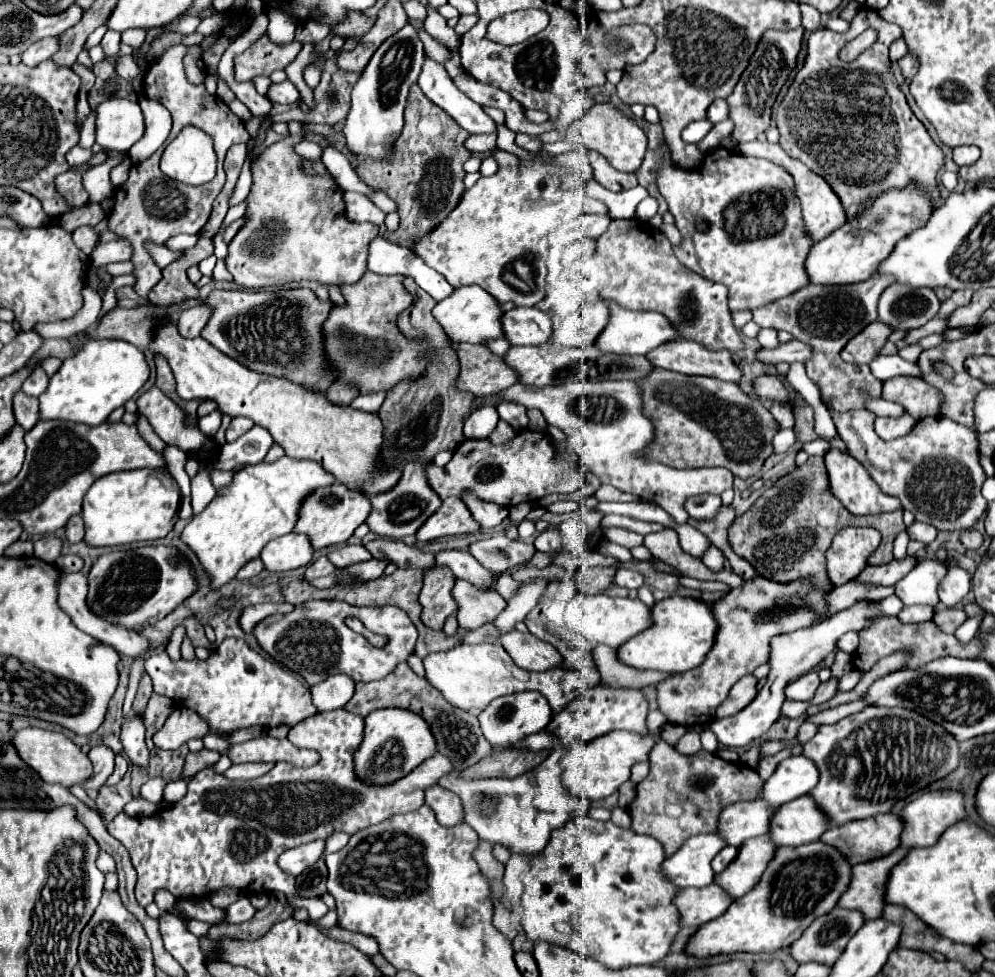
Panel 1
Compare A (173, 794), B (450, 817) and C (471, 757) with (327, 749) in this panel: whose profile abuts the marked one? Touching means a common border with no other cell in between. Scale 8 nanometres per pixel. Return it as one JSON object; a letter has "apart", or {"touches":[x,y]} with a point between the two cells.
{"A":{"touches":[186,791]},"B":{"touches":[424,791]},"C":{"touches":[446,758]}}

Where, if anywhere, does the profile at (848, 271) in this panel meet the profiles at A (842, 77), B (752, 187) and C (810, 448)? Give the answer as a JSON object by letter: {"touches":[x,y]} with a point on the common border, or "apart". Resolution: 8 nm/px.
{"A":{"touches":[879,196]},"B":{"touches":[805,266]},"C":"apart"}

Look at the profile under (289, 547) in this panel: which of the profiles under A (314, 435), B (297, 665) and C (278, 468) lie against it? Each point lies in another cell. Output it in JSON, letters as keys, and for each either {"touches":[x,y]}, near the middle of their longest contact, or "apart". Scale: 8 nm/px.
{"A":"apart","B":"apart","C":{"touches":[271,540]}}

